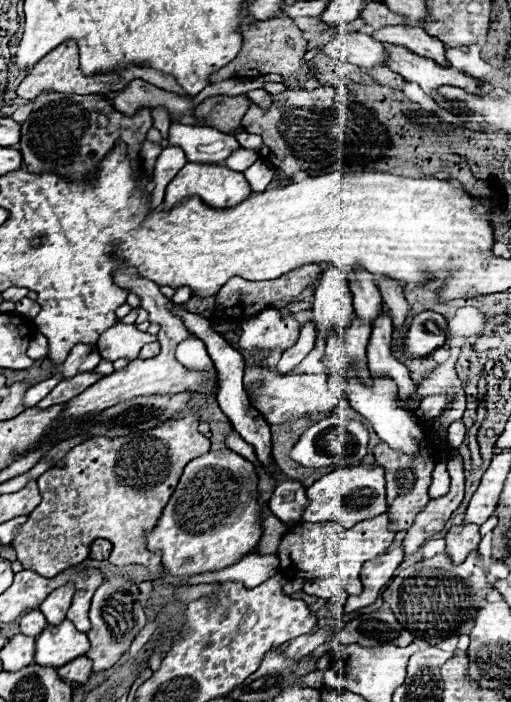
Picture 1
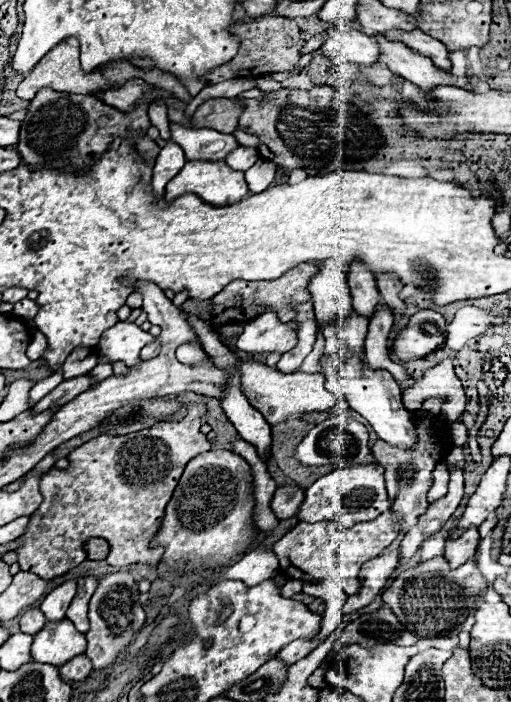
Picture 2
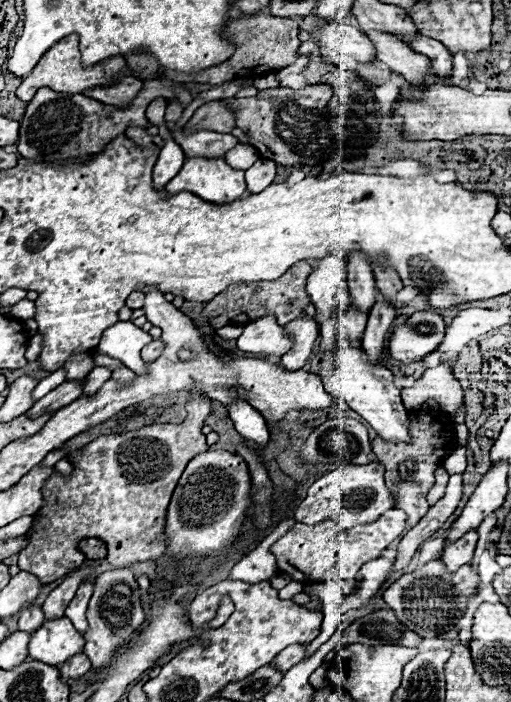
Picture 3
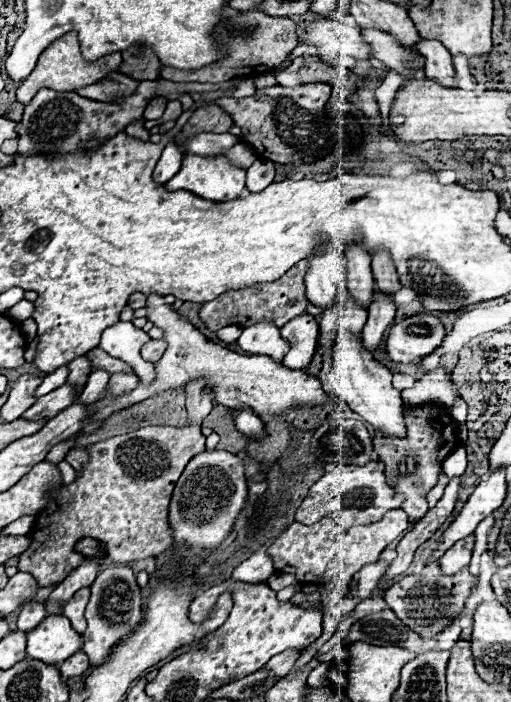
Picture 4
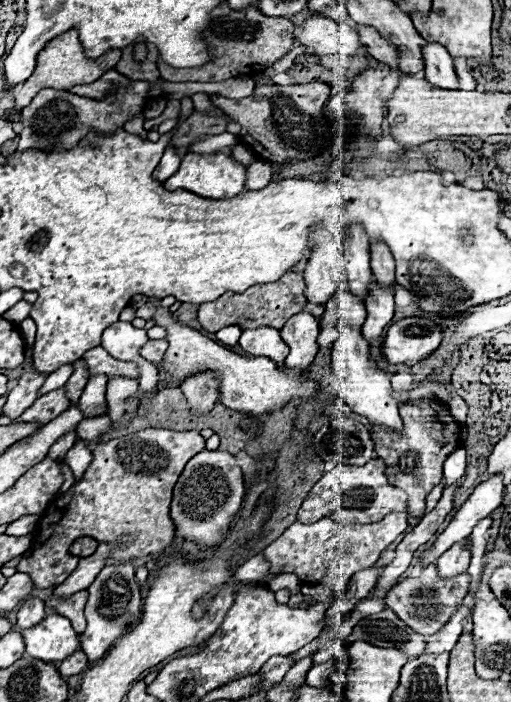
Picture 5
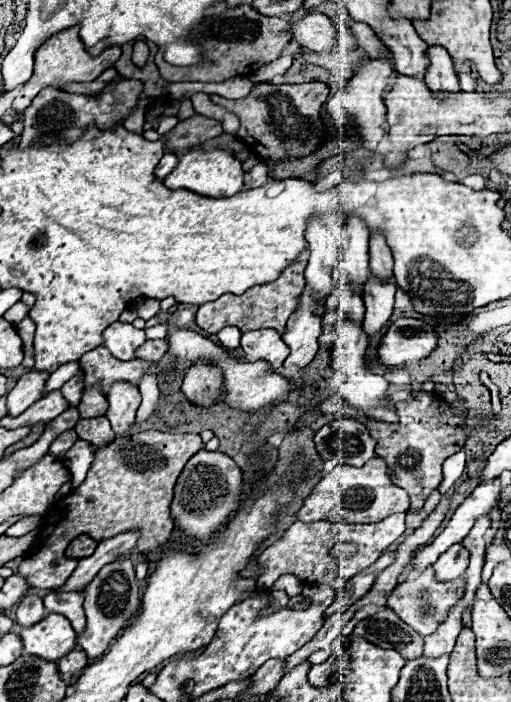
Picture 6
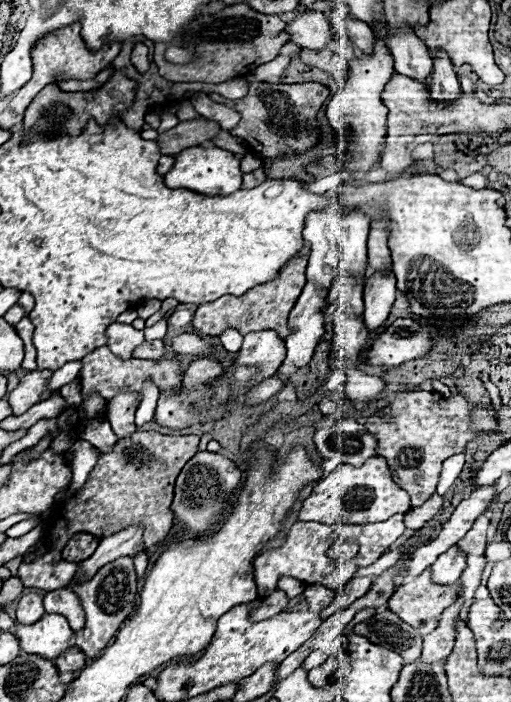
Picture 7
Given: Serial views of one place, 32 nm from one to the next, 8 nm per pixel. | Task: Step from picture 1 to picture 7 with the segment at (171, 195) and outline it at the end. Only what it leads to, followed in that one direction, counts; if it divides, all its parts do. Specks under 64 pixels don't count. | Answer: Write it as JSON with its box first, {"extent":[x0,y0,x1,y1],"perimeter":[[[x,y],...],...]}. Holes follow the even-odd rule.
{"extent":[164,146,244,196],"perimeter":[[[192,146],[176,156],[176,164],[164,176],[164,184],[168,188],[188,188],[206,196],[226,196],[240,190],[242,176],[244,174],[240,172],[240,158],[236,154],[216,146]]]}

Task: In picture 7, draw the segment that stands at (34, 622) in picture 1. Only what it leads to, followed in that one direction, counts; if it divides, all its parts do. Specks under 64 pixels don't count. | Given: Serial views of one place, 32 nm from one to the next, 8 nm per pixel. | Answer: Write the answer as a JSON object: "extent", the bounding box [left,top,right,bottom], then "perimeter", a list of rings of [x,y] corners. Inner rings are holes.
{"extent":[16,594,44,624],"perimeter":[[[24,594],[18,602],[18,618],[16,622],[20,624],[34,624],[44,616],[44,606],[42,606],[42,596],[38,594]]]}

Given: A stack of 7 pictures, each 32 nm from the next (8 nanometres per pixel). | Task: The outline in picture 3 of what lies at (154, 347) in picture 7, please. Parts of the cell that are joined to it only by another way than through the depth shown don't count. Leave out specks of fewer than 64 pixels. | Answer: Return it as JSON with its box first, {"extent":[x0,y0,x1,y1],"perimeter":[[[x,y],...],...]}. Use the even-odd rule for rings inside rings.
{"extent":[142,340,164,362],"perimeter":[[[154,340],[154,342],[146,344],[146,346],[142,348],[142,360],[146,360],[146,362],[156,360],[156,358],[162,354],[162,348],[164,348],[164,344],[162,344],[160,340]]]}

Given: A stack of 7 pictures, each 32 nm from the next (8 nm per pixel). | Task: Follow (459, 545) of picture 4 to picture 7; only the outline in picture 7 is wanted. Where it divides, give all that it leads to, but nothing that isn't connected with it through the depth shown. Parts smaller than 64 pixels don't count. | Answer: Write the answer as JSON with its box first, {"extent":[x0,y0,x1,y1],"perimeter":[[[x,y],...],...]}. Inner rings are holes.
{"extent":[430,546,466,584],"perimeter":[[[452,546],[430,568],[432,568],[432,580],[436,584],[452,584],[460,578],[462,570],[466,568],[466,554],[458,546]]]}

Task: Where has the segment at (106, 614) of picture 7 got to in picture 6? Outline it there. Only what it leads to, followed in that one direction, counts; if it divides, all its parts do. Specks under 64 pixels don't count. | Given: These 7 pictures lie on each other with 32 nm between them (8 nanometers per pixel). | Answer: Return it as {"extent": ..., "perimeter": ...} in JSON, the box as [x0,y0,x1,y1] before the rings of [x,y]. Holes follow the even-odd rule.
{"extent":[78,560,140,658],"perimeter":[[[116,560],[106,564],[98,576],[84,588],[86,600],[84,600],[84,610],[86,610],[86,630],[78,634],[78,646],[86,652],[88,658],[100,658],[110,642],[128,626],[132,616],[138,614],[140,610],[140,586],[134,576],[134,564],[130,560]]]}

